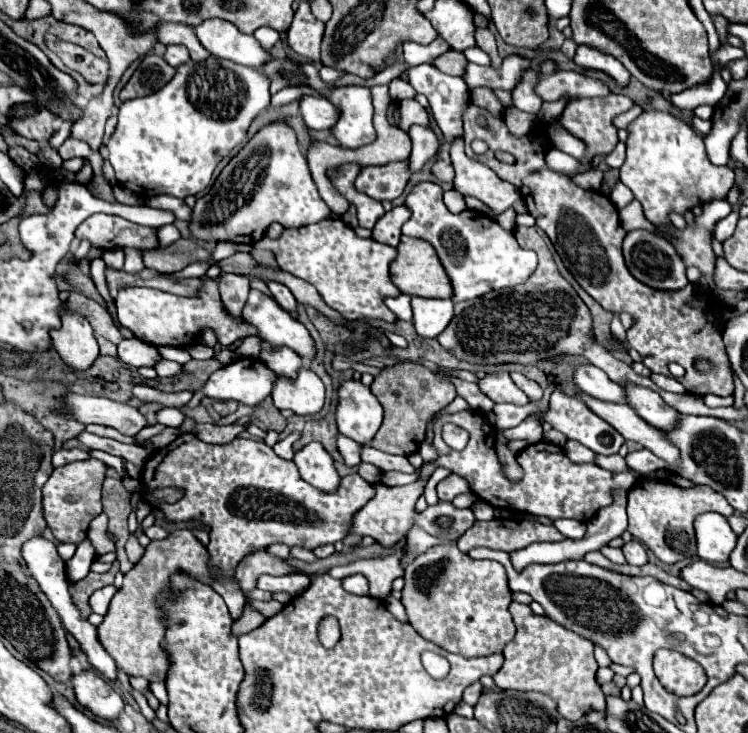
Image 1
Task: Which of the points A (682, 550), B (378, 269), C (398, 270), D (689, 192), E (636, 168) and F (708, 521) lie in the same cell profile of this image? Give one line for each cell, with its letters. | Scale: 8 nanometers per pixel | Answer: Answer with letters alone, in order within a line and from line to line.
A
B
C
D E
F

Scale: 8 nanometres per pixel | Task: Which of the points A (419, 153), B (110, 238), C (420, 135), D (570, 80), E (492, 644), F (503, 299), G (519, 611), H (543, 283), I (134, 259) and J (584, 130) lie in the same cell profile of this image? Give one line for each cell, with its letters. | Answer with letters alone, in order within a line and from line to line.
A C
B
D
E
F H
G
I
J

